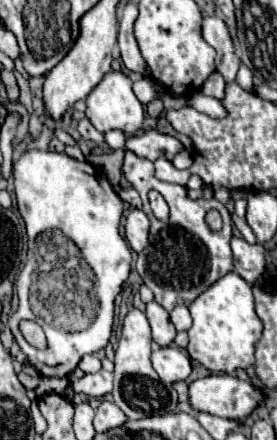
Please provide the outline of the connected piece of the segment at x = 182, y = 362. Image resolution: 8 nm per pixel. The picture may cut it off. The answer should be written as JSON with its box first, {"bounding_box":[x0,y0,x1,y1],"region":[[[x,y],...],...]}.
{"bounding_box":[152,342,192,383],"region":[[[174,342],[168,347],[156,347],[152,351],[152,367],[164,383],[184,381],[192,372],[189,355]]]}

